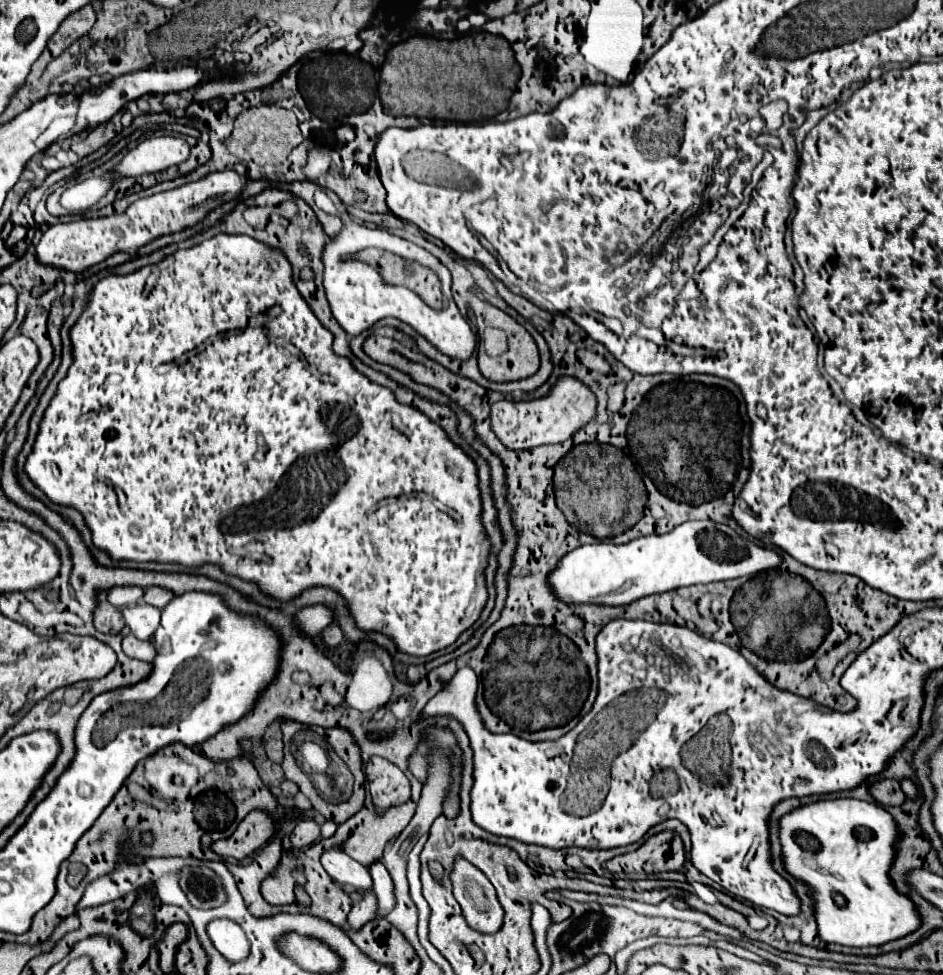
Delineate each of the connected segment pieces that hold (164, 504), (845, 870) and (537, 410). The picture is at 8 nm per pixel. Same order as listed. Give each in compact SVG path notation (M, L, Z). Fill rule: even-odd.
M220 233L192 249L180 249L164 261L138 271L142 273L140 277L136 273L126 281L126 319L122 319L122 301L108 301L108 297L104 299L104 295L108 295L106 287L110 287L110 291L118 289L120 293L120 277L112 275L100 279L94 285L84 313L72 327L70 337L74 343L74 363L66 379L58 385L58 393L44 413L34 451L26 461L26 473L30 479L50 497L50 501L66 503L82 511L88 527L92 529L94 547L104 549L112 559L170 561L182 563L186 567L218 563L230 575L256 581L264 593L280 601L294 599L312 585L334 587L340 595L350 599L350 609L360 629L372 629L390 635L398 649L408 655L424 657L452 645L458 635L480 617L480 611L488 599L482 573L486 567L490 543L480 523L480 491L474 461L452 441L448 441L444 429L432 423L424 413L410 405L400 405L390 389L370 383L352 367L348 359L334 355L330 349L334 337L322 327L302 295L298 295L298 289L292 283L292 267L284 255L274 253L246 235ZM274 305L282 309L280 319L270 321L268 327L262 329L248 329L252 315L264 313ZM202 343L206 343L202 353L190 357L184 365L178 365L186 353L194 351ZM394 411L410 411L410 415L402 419L408 429L406 433L394 429ZM422 535L424 549L420 545L418 553L418 545L414 549L412 543L418 543Z
M858 799L816 801L792 809L780 819L780 845L782 845L784 869L810 889L810 897L814 903L812 917L818 925L818 935L826 943L838 943L848 947L882 945L912 933L920 925L920 915L914 903L908 897L902 897L894 889L888 877L888 869L896 853L894 849L896 839L898 839L898 827L892 815L886 809L878 807L876 803L866 803ZM808 835L812 835L820 843L820 849L816 853L808 851ZM836 893L840 893L846 899L846 905L834 903Z
M562 377L548 397L534 401L498 401L490 409L490 423L500 443L512 451L532 449L546 443L562 443L570 439L596 415L594 393L572 377Z

